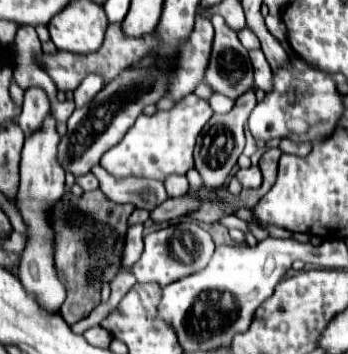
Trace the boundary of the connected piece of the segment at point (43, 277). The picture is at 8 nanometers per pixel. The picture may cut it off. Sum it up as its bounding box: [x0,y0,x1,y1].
[19,112,65,310]

